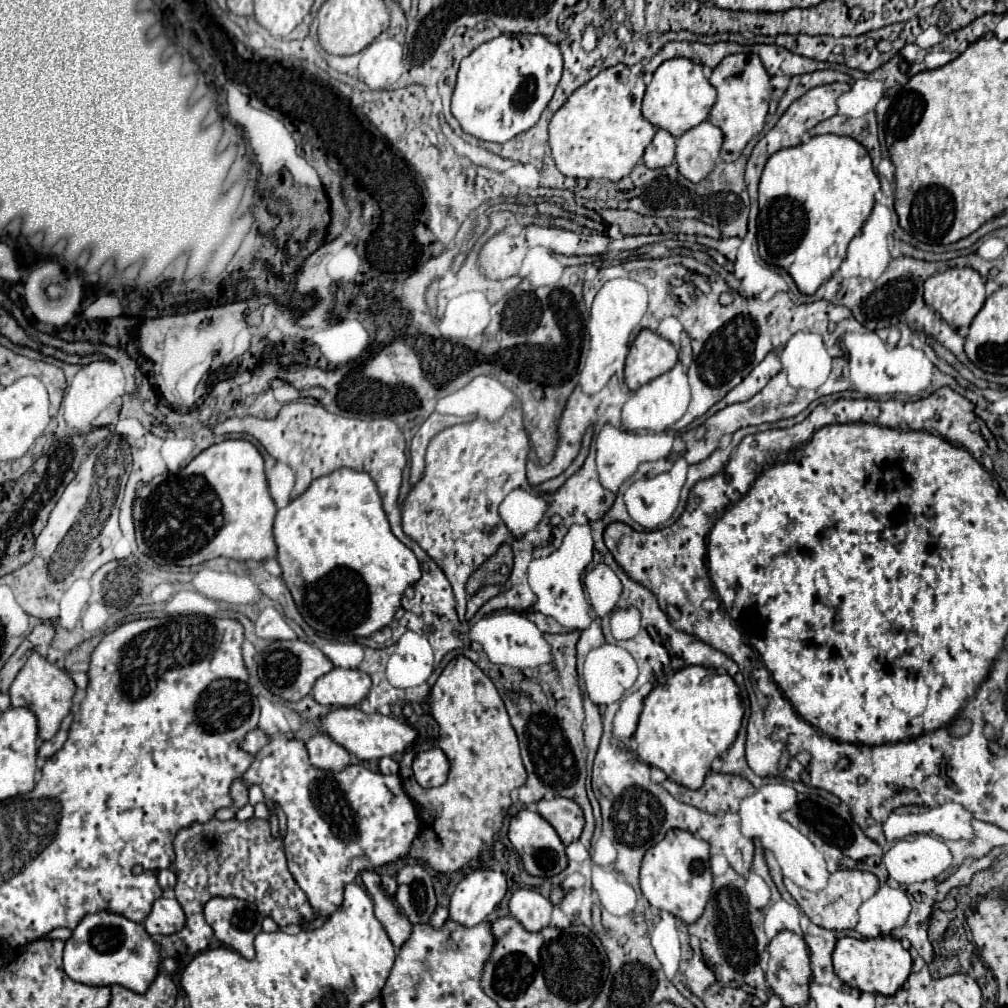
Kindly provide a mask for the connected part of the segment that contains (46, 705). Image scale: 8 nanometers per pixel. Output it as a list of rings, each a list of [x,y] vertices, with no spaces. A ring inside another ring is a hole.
[[[34,653],[34,655],[28,657],[24,667],[16,675],[14,683],[10,685],[8,695],[10,695],[12,707],[26,707],[36,715],[36,719],[38,719],[38,739],[48,741],[56,735],[62,719],[70,713],[74,691],[76,691],[76,685],[64,669],[56,667],[54,663],[50,663],[44,657],[40,657],[38,653]]]

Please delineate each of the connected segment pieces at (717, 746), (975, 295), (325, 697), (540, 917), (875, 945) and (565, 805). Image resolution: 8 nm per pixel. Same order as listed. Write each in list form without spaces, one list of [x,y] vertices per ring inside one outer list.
[[[706,667],[680,669],[664,687],[656,685],[644,699],[640,723],[634,733],[638,759],[662,769],[670,781],[682,787],[700,789],[710,763],[734,743],[742,725],[745,708],[738,693],[738,685],[730,675],[718,675]]]
[[[966,267],[966,269],[948,269],[944,273],[932,275],[924,283],[924,301],[928,307],[940,313],[942,321],[946,321],[950,327],[960,329],[964,325],[970,325],[976,313],[982,309],[986,301],[986,291],[984,291],[984,279],[980,277],[978,271]]]
[[[338,669],[322,675],[314,685],[314,699],[322,705],[354,707],[370,693],[370,677],[358,669]]]
[[[518,889],[508,903],[510,915],[526,929],[526,931],[540,931],[550,925],[552,903],[542,897],[538,891],[532,889]]]
[[[842,937],[834,949],[832,959],[834,959],[834,973],[840,977],[840,981],[862,993],[894,995],[904,985],[912,969],[910,953],[894,937],[880,937],[880,939]]]
[[[556,797],[550,801],[542,799],[536,805],[536,813],[542,815],[554,827],[564,845],[570,845],[582,833],[584,815],[582,809],[572,799],[564,797]]]

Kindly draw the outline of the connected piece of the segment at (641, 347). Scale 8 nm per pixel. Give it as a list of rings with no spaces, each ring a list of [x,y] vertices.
[[[644,329],[632,343],[626,359],[624,369],[626,385],[630,391],[636,391],[654,377],[660,377],[662,373],[670,371],[676,363],[678,363],[676,347],[664,337],[656,335],[654,331]]]

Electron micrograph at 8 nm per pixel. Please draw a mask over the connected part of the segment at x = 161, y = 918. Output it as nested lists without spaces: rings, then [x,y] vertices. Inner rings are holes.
[[[156,899],[144,927],[150,935],[172,935],[184,927],[184,911],[176,899]]]

